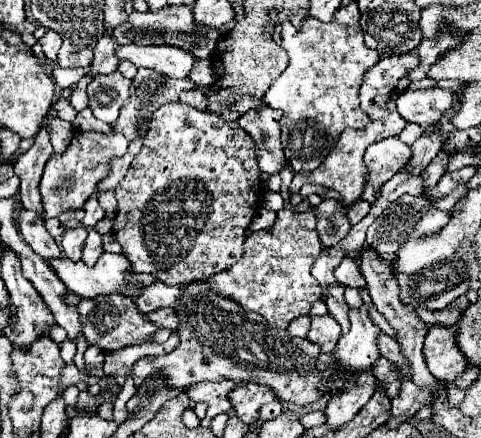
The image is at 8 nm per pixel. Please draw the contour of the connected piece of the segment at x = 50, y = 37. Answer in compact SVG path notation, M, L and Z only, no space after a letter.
M48 31L38 43L42 45L42 51L44 51L46 59L48 61L56 61L58 51L60 51L60 45L62 45L62 37L58 33L54 33L54 31Z

